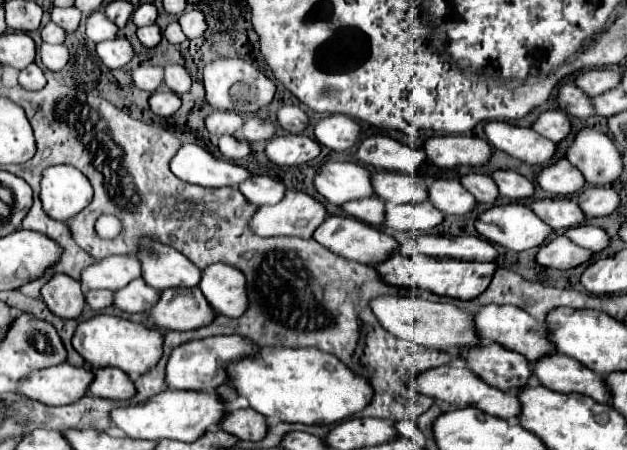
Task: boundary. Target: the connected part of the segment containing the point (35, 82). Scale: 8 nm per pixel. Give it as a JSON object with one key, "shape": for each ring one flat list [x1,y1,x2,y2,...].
{"shape":[[27,65,23,71,19,71,19,85,25,87,25,89,31,89,31,91,37,91,41,87,45,87,45,73,35,65]]}

